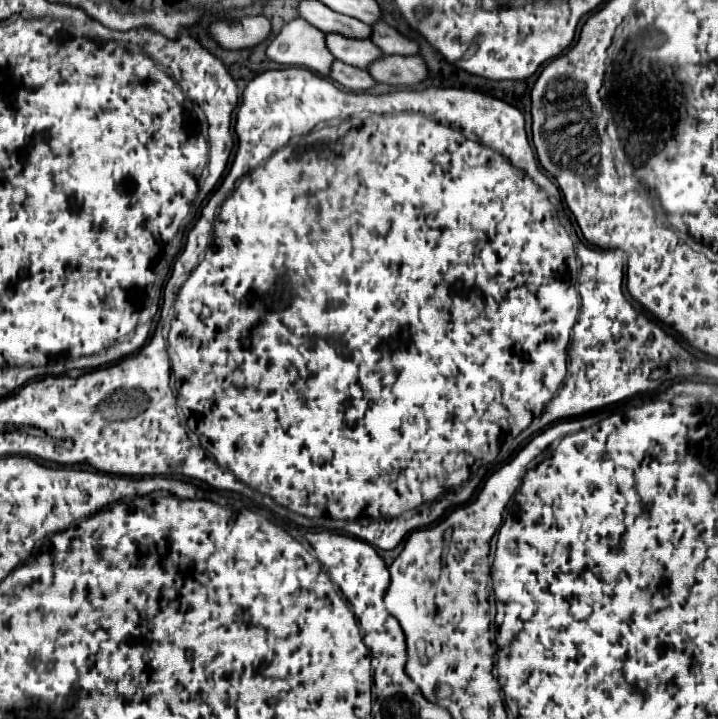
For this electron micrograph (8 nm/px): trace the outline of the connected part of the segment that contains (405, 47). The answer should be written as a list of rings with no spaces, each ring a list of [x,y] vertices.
[[[385,21],[373,25],[371,41],[385,53],[385,55],[419,55],[419,43],[401,35],[397,29],[389,27]]]

